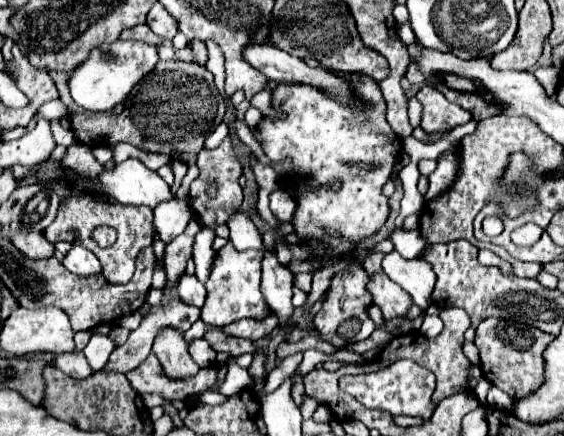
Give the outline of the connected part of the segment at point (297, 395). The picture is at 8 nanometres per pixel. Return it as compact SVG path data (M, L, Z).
M296 371L294 375L295 375L295 381L291 390L291 395L294 402L300 407L305 397L303 376L300 376L298 371Z

